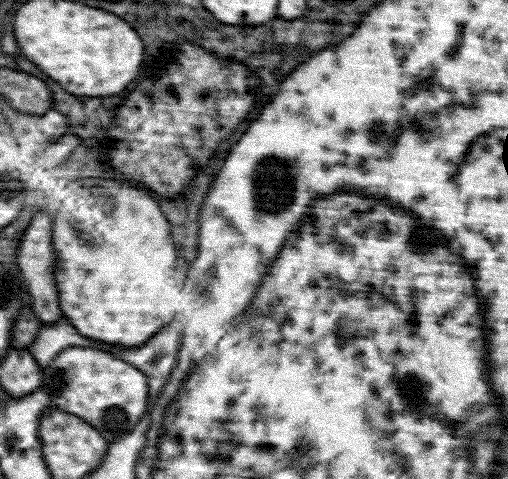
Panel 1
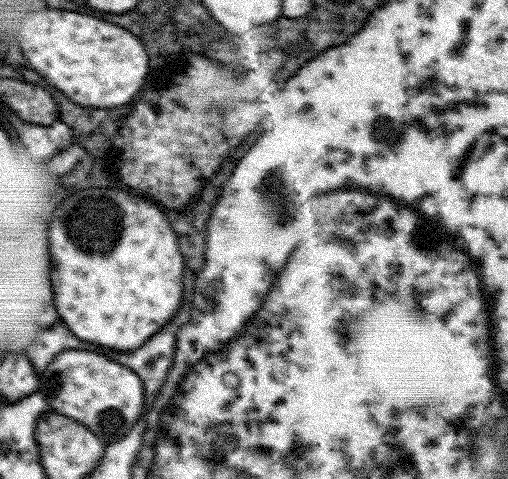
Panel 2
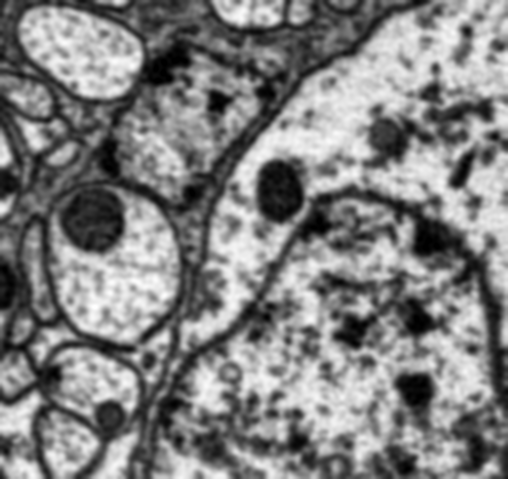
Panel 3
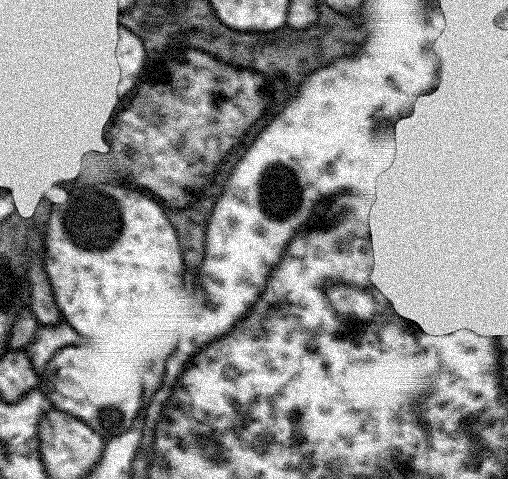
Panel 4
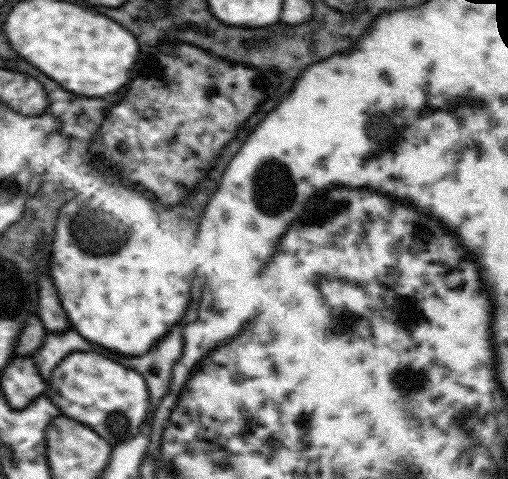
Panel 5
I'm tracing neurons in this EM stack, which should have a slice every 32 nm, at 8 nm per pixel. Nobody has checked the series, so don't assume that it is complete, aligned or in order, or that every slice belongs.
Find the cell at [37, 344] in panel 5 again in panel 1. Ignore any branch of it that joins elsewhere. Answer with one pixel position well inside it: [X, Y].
[26, 327]

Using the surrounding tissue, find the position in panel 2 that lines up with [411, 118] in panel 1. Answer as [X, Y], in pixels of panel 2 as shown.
[415, 116]

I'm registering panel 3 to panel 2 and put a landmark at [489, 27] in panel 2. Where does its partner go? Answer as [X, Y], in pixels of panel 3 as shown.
[490, 33]

